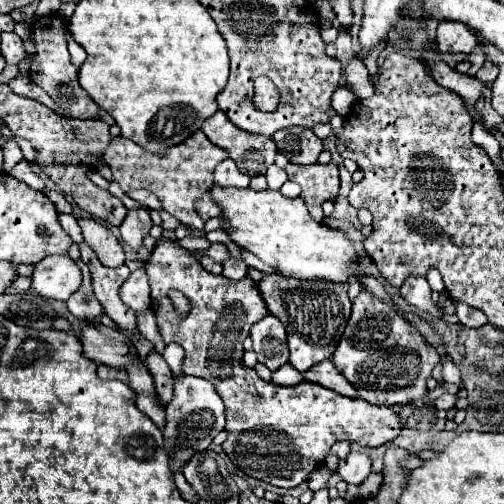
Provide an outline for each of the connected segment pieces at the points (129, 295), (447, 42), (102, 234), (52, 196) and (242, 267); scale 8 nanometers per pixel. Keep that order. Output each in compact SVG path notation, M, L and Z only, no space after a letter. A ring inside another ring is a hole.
M143 269L133 271L129 275L129 279L123 283L119 295L135 313L145 313L149 309L149 303L151 303L149 275Z
M441 21L435 39L441 53L471 53L477 47L477 37L459 21Z
M79 219L79 227L83 231L85 243L105 267L119 267L125 263L125 251L119 239L103 223L97 223L95 219Z
M51 191L47 195L49 199L54 203L58 213L72 213L72 207L63 194L57 191Z
M231 257L231 259L223 265L223 275L225 275L227 279L231 279L231 281L243 279L245 273L247 273L247 265L245 265L243 261L239 261L239 259L233 259L233 257Z

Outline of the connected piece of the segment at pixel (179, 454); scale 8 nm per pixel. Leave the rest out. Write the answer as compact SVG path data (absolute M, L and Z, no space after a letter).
M181 375L175 379L173 399L165 405L165 429L163 429L163 449L169 457L169 469L173 473L181 471L195 453L207 451L213 437L225 425L225 407L217 395L213 383L201 377Z

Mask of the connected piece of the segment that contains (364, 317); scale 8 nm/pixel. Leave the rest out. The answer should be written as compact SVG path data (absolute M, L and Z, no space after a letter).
M363 289L353 299L353 311L331 355L333 365L357 389L359 397L371 405L403 405L425 397L425 381L439 363L439 353L427 343L415 325L405 321L393 305Z

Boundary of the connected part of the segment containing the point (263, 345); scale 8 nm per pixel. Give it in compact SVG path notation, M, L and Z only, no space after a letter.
M267 315L261 321L253 323L249 335L253 339L253 351L257 353L257 361L263 363L267 369L275 371L283 363L287 363L289 349L285 327L277 317Z

